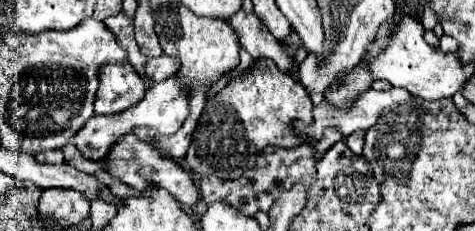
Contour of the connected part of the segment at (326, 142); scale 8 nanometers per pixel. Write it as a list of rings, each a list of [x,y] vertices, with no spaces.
[[[325,128],[321,140],[315,142],[315,158],[321,160],[323,154],[325,154],[335,142],[339,142],[339,140],[341,140],[341,132],[339,132],[339,130],[335,130],[335,128]]]

